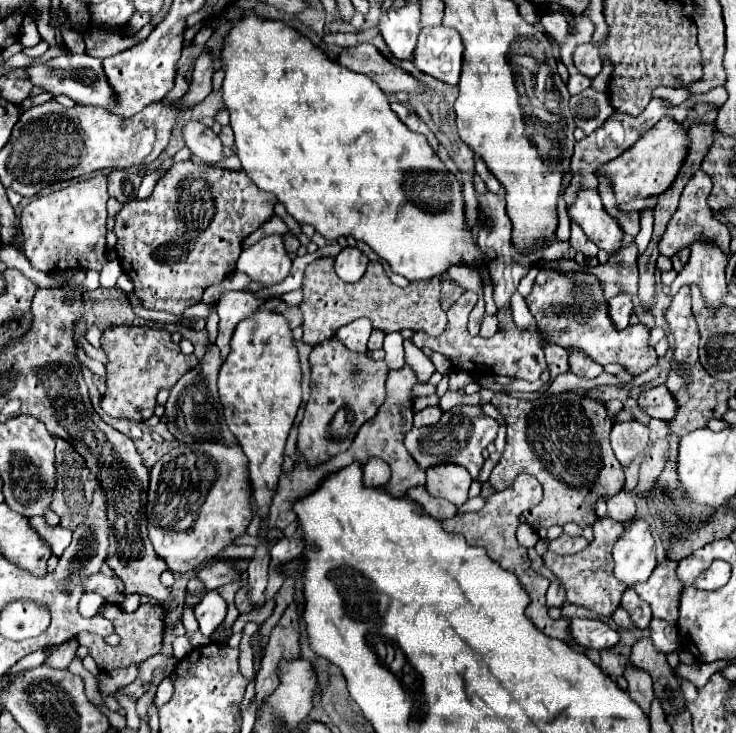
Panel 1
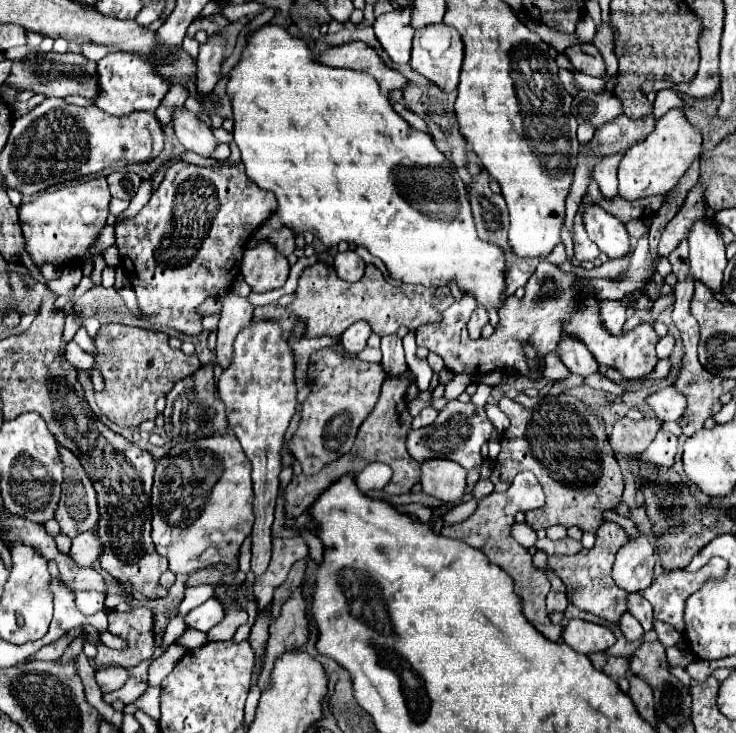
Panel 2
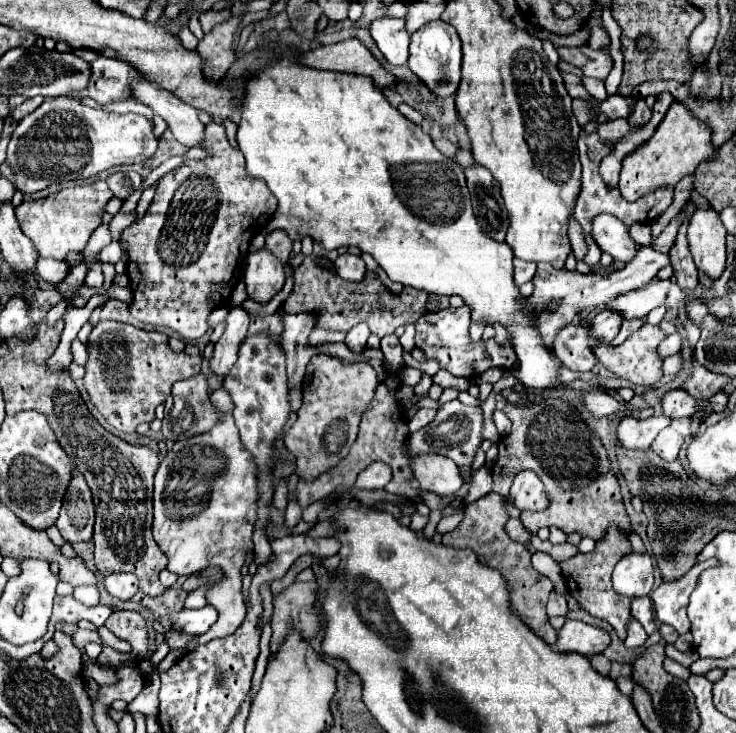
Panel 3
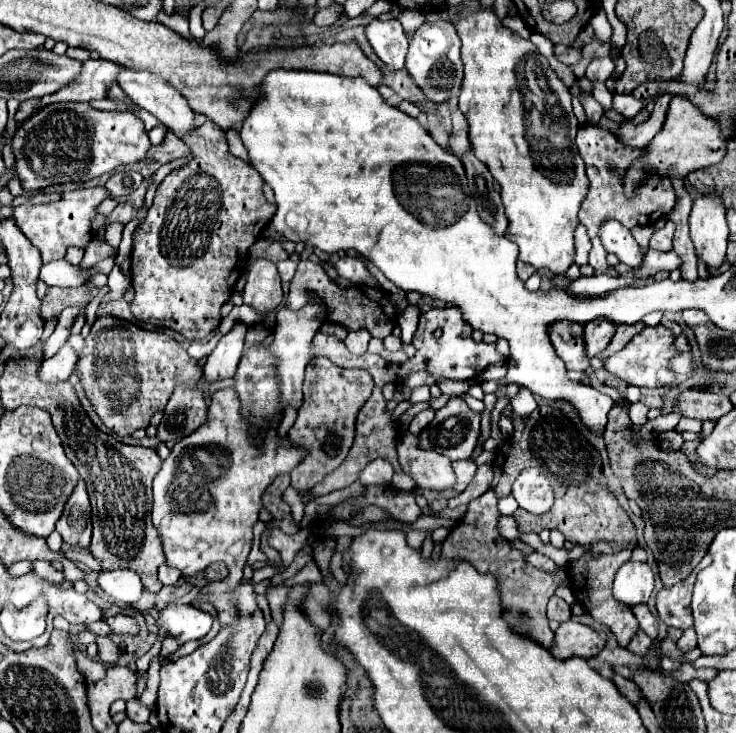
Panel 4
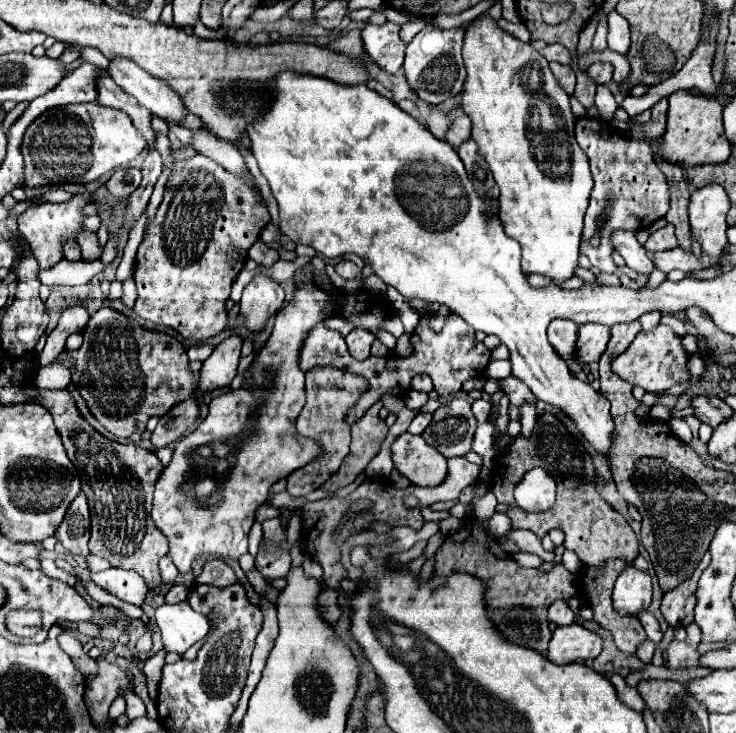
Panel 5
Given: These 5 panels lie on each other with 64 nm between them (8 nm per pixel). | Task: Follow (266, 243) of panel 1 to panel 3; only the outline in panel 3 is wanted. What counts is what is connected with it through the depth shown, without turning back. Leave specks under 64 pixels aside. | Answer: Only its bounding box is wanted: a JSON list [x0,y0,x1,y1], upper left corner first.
[244,250,284,304]

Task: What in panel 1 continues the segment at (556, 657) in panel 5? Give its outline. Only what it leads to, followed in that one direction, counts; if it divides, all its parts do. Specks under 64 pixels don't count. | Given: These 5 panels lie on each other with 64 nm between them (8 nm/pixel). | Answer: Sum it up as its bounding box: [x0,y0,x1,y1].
[570,618,620,650]

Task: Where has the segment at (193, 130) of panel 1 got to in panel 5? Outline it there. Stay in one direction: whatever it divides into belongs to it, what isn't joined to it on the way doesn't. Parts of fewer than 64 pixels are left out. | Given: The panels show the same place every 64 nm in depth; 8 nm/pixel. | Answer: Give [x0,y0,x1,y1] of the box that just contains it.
[108,58,184,124]

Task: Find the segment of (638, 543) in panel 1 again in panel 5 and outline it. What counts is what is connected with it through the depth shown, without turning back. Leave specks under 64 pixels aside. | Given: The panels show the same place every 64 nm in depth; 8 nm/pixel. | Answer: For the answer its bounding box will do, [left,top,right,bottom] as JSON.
[612,566,652,616]

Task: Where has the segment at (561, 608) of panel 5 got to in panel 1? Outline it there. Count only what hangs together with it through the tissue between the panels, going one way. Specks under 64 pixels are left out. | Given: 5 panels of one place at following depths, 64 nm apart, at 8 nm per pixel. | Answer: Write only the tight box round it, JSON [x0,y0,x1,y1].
[546,582,566,608]

